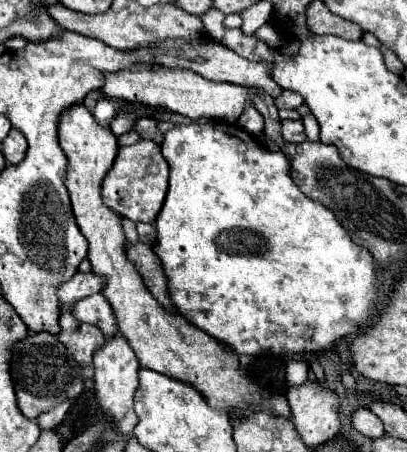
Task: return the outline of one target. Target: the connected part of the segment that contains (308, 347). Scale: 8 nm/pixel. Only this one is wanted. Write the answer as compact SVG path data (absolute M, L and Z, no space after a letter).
M207 121L199 124L174 124L168 134L164 136L164 142L160 144L162 154L170 166L170 188L164 200L164 206L156 218L158 228L158 240L154 246L154 252L164 264L164 272L170 284L170 294L176 304L176 308L186 316L196 328L204 330L212 338L226 342L232 346L238 354L250 354L250 356L262 356L270 350L274 350L274 356L282 354L312 354L312 352L328 352L336 346L342 338L350 334L358 334L364 328L372 326L374 318L374 306L380 300L380 284L378 284L378 272L374 266L374 258L366 248L356 244L350 236L350 232L338 222L338 218L328 210L322 208L318 202L310 202L300 188L294 184L290 176L290 162L282 152L270 152L262 144L254 140L248 132L234 124L222 124L219 121Z

